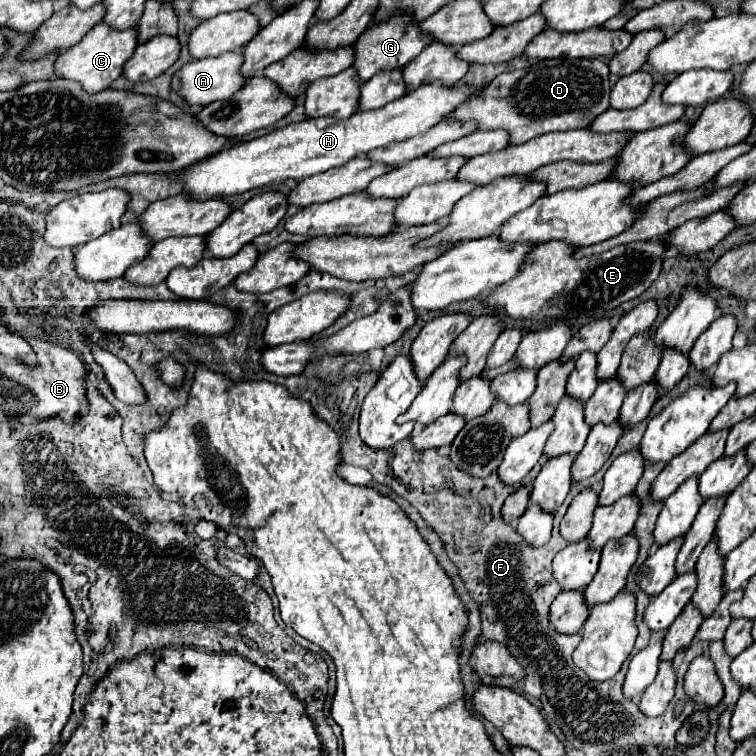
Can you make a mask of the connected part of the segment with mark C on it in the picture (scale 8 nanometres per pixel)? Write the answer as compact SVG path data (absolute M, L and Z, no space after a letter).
M99 22L95 28L89 30L89 34L81 42L77 42L75 46L71 46L63 54L59 54L59 58L55 62L55 70L63 78L79 82L89 94L95 94L95 92L109 88L111 82L123 74L123 64L127 64L127 60L133 56L137 44L139 44L139 40L137 40L135 26L127 28L127 30L113 30L107 24Z

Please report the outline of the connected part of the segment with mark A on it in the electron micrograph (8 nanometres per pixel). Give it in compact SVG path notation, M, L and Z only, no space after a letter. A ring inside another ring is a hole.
M225 52L215 58L203 58L203 60L191 60L185 64L175 76L173 76L173 90L181 94L189 104L211 104L215 100L225 100L241 88L245 82L245 76L241 76L241 64L243 54L241 52Z

